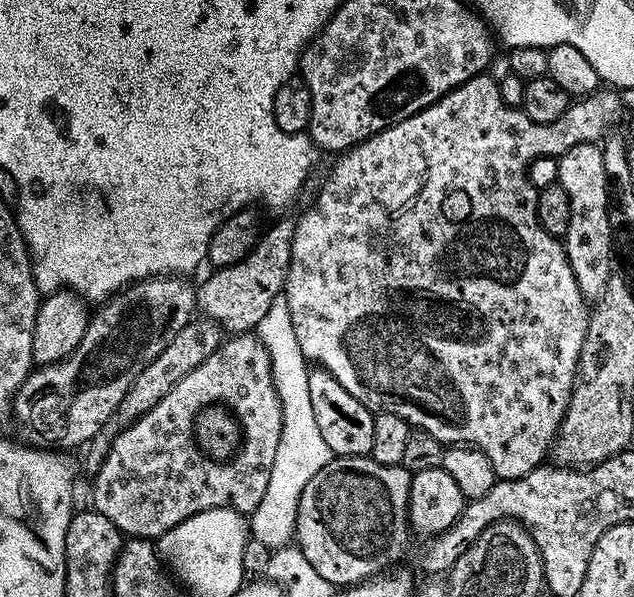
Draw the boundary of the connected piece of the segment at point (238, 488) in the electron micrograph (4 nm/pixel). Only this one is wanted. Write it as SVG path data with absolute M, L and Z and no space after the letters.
M253 333L230 336L228 339L222 340L218 349L208 355L207 359L199 364L199 367L195 367L193 371L184 375L175 387L171 387L171 391L167 392L163 399L159 399L159 403L155 403L149 411L119 434L111 445L107 459L103 461L97 475L92 478L92 508L107 515L107 519L111 519L111 523L115 523L117 530L129 539L158 539L171 528L175 528L177 524L183 523L188 517L211 508L229 508L242 515L250 515L259 507L260 500L267 493L267 483L270 482L271 467L274 466L275 453L279 446L282 430L283 415L281 414L279 395L276 387L273 386L272 363L268 351Z

